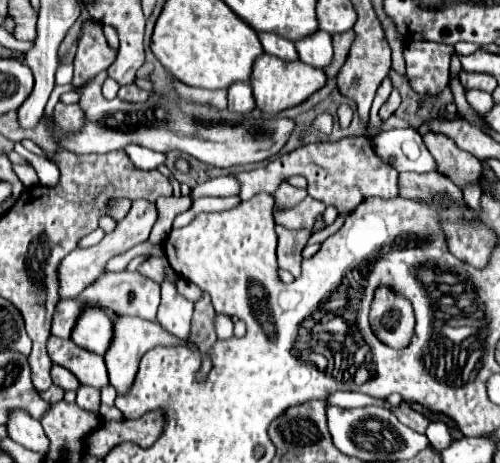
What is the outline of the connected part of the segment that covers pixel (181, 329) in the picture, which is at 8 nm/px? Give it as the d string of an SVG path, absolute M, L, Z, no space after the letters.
M177 278L165 280L161 284L161 304L157 310L157 322L169 334L177 338L187 338L191 328L191 316L193 316L193 302L189 302L177 292Z

